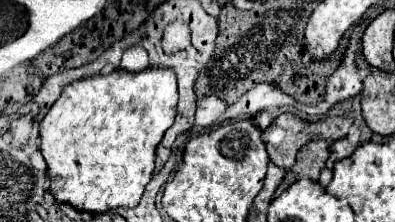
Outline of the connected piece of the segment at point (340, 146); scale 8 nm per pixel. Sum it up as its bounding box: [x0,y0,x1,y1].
[326,139,356,169]

